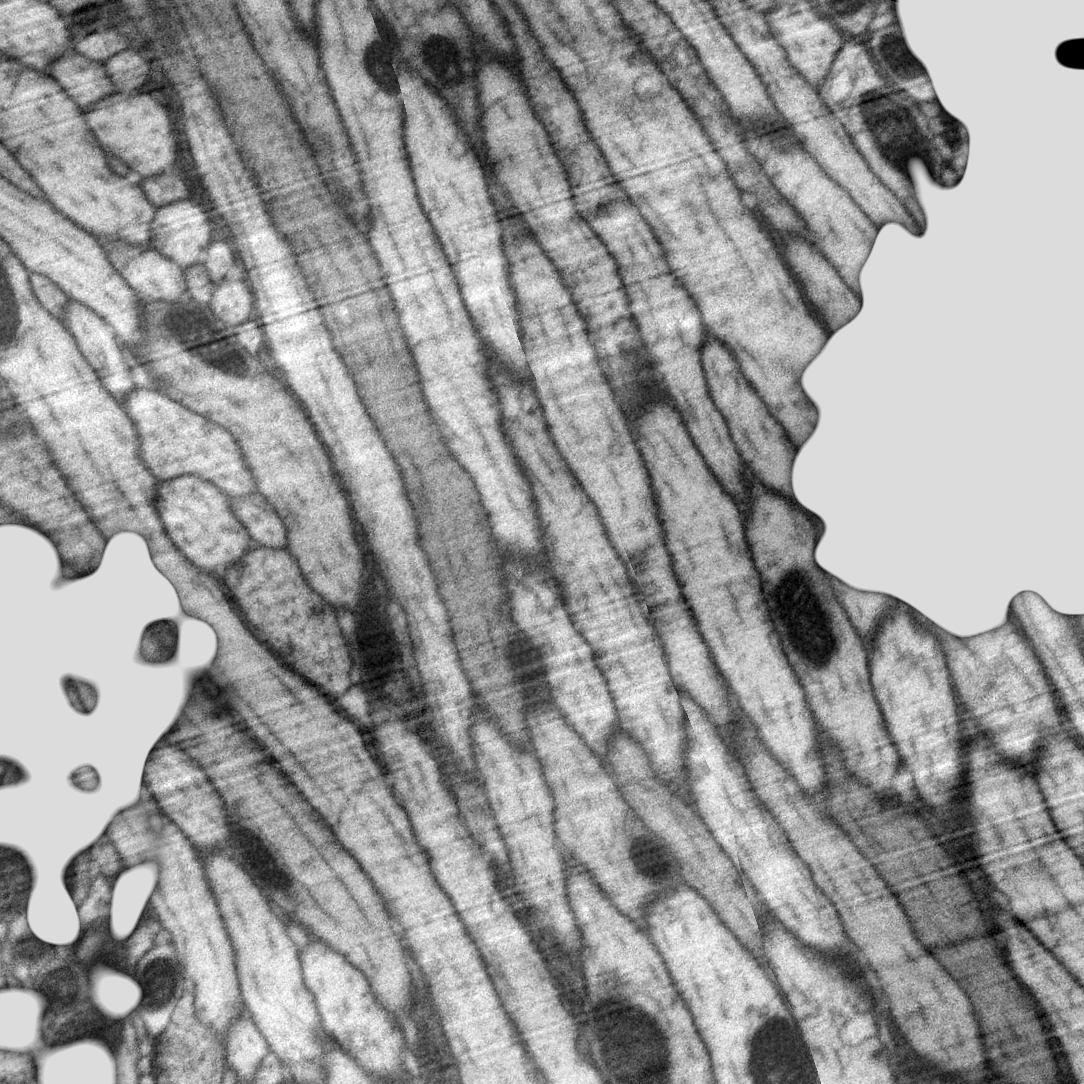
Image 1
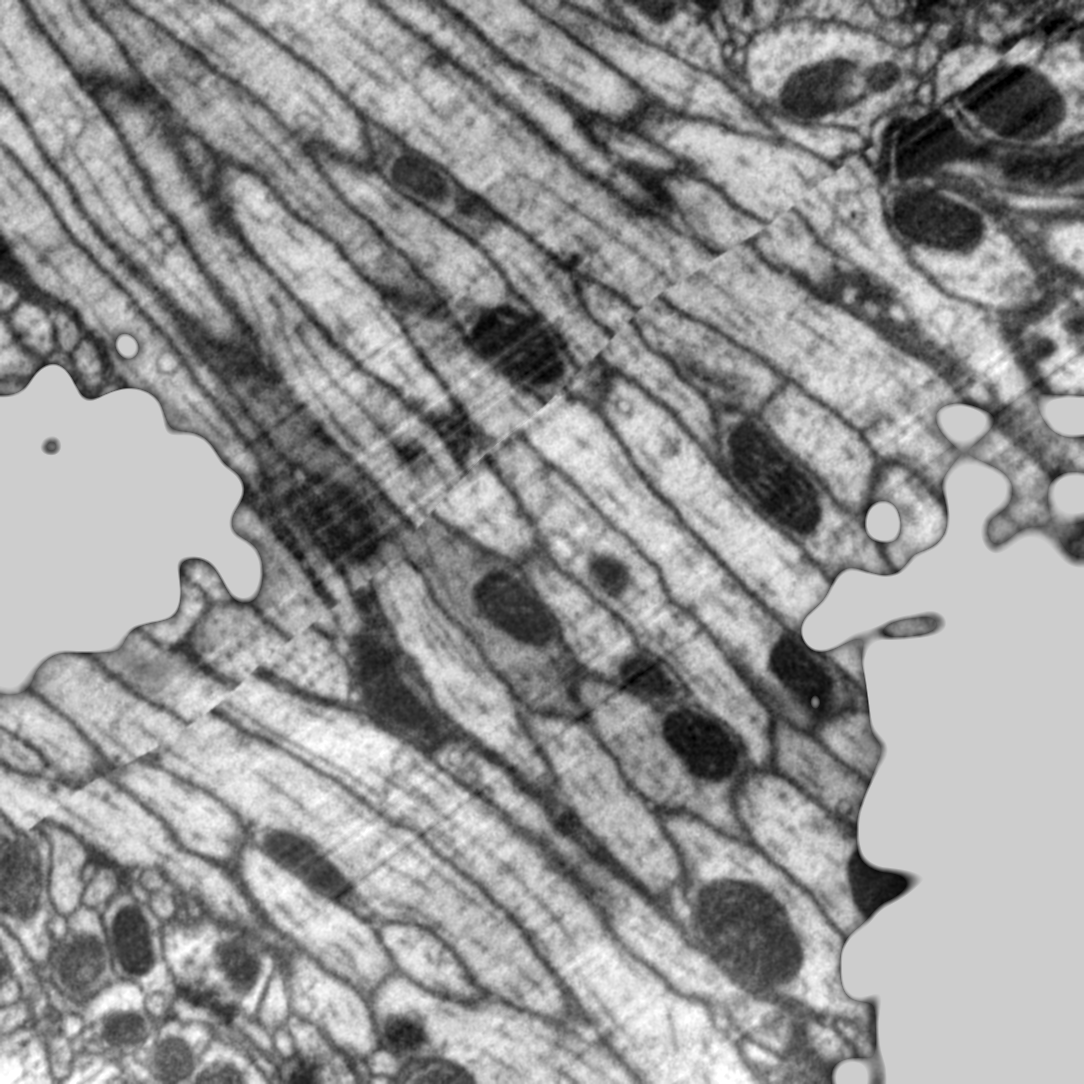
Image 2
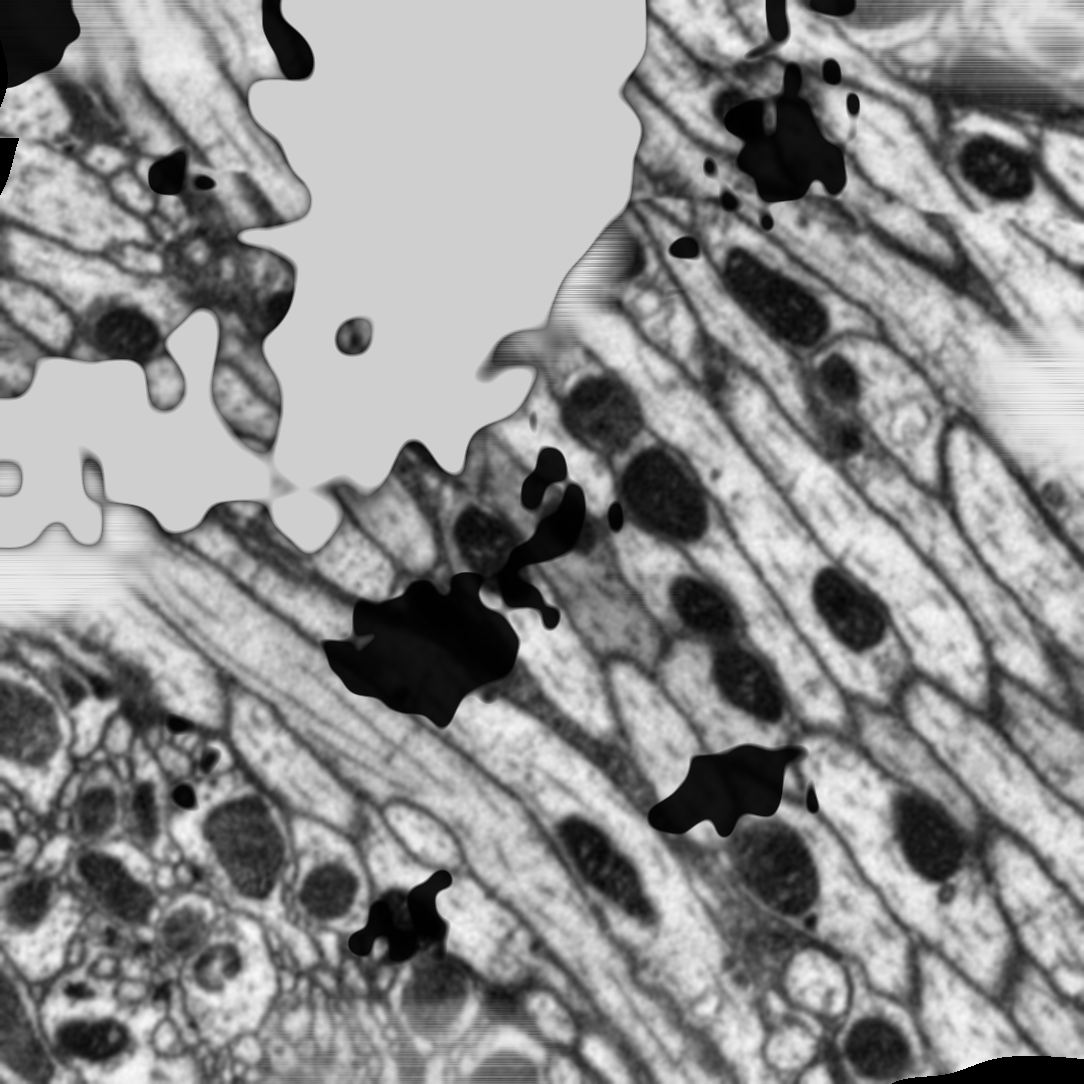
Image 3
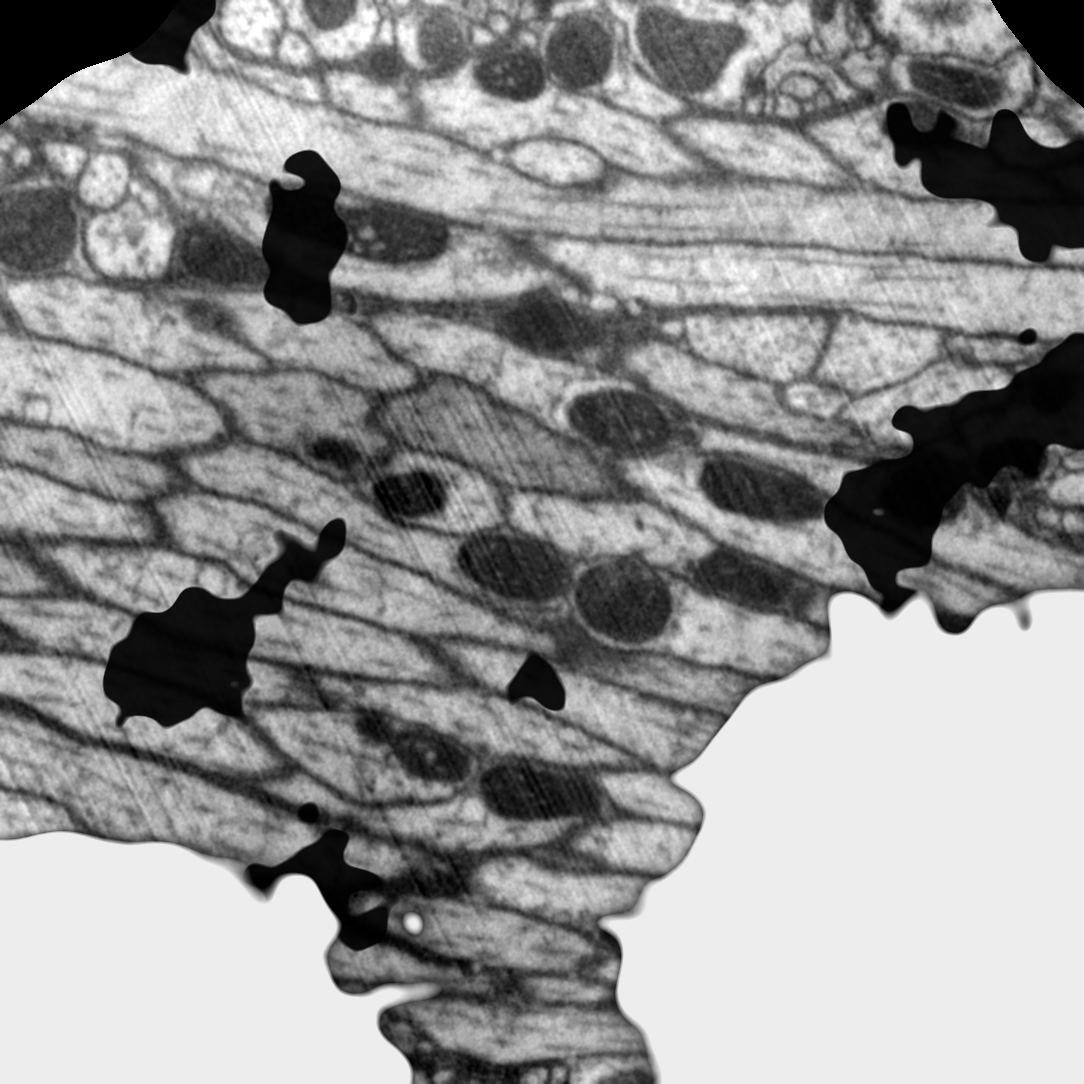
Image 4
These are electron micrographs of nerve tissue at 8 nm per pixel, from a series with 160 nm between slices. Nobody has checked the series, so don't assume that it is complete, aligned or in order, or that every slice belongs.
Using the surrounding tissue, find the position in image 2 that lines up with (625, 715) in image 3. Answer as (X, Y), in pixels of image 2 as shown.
(599, 804)

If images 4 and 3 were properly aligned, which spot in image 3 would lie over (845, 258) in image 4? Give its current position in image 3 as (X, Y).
(228, 570)

